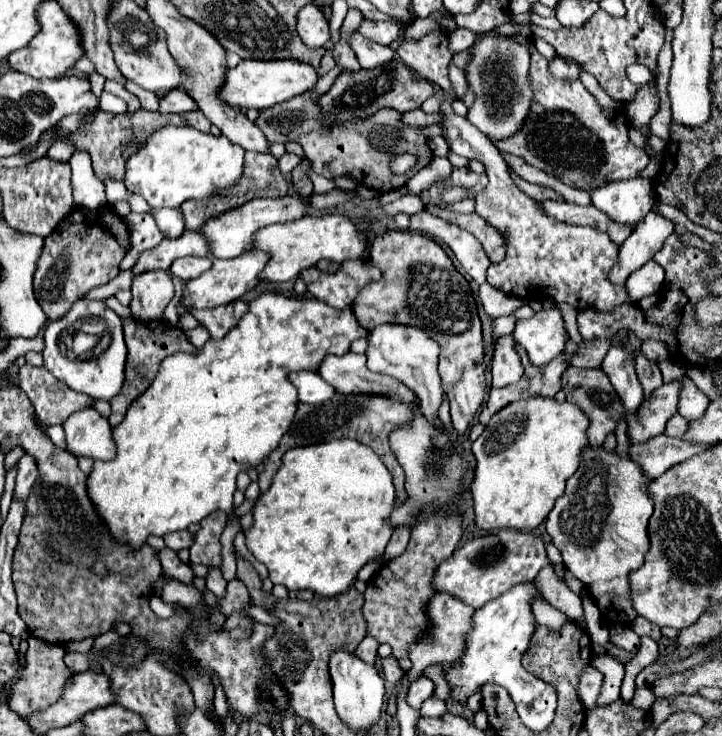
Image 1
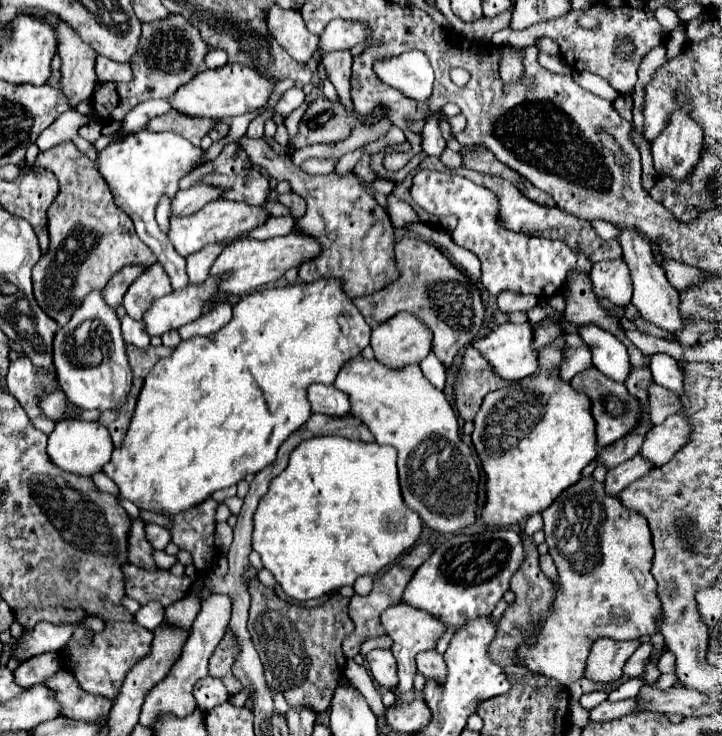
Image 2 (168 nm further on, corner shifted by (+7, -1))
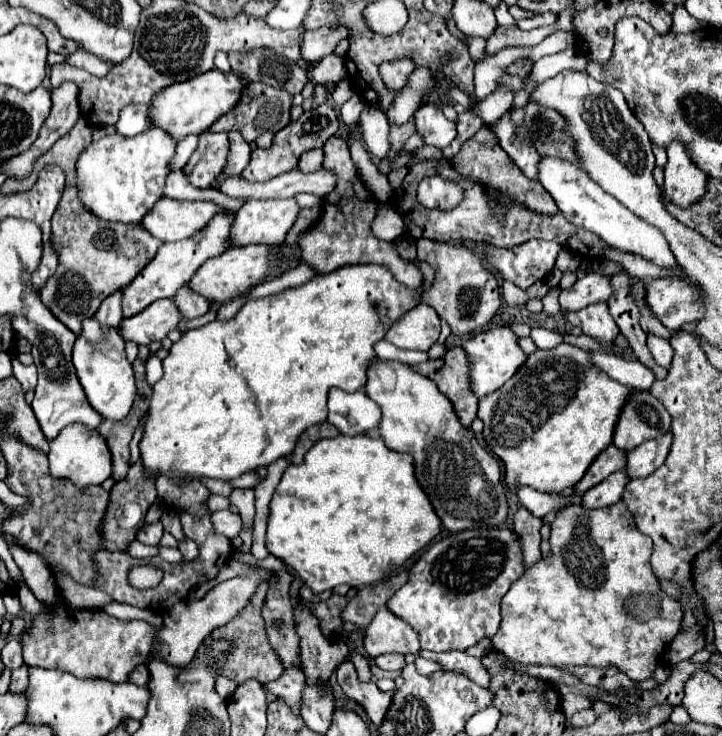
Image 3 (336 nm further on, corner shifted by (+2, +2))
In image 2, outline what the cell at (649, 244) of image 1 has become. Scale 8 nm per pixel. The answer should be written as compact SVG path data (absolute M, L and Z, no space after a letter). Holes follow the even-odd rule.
M624 258L596 262L590 274L594 294L606 296L616 306L628 306L632 298L632 280L628 276L628 264Z

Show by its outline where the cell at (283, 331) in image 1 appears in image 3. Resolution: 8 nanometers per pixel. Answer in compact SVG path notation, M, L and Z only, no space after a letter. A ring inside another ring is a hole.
M345 265L343 269L337 269L333 273L325 273L325 277L317 275L313 277L309 283L293 287L293 289L285 289L277 295L269 295L269 297L261 297L261 299L251 299L247 301L239 313L227 321L211 321L199 329L191 329L187 331L177 343L173 343L173 347L169 349L169 355L163 359L165 365L165 375L161 377L161 381L153 387L153 399L151 399L151 407L149 407L149 419L147 419L147 427L145 427L145 435L139 443L141 449L141 457L143 457L143 465L147 467L147 471L151 473L165 473L169 475L175 483L181 483L183 477L191 475L191 477L213 477L213 479L233 479L239 477L247 471L253 471L261 465L269 465L273 461L277 461L279 457L287 455L293 451L299 435L311 427L321 423L323 419L327 419L327 393L329 389L337 387L341 391L353 393L359 391L365 381L367 381L367 367L377 359L375 353L375 343L381 341L387 333L387 329L401 317L405 315L409 309L413 309L419 301L419 291L411 291L405 285L401 285L389 269L385 269L383 265Z

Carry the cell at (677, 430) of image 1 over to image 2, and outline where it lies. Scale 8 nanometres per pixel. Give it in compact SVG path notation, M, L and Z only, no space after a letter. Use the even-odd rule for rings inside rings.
M654 382L648 392L650 392L650 422L654 426L662 424L672 414L680 414L680 400L676 400L672 392L664 390Z

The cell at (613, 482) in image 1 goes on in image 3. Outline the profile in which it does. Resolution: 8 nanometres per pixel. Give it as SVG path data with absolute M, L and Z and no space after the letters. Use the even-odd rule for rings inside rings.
M615 503L605 509L583 509L571 505L551 523L551 553L531 565L507 591L501 605L501 627L491 639L493 647L505 657L525 665L589 665L615 667L633 681L651 679L659 657L665 653L677 635L683 611L677 601L665 595L653 575L649 557L653 551L651 537L643 535L625 503Z

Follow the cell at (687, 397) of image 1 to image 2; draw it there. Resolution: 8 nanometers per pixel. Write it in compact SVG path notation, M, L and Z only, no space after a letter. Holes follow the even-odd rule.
M654 354L652 362L650 362L650 372L652 378L656 380L656 384L668 388L670 392L674 392L676 396L684 394L684 372L678 366L678 362L668 356L668 354Z

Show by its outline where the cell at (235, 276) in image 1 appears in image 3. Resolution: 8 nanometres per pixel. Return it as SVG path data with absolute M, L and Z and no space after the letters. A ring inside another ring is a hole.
M159 299L133 317L125 317L119 325L121 337L137 345L163 341L171 329L177 327L181 315L171 299Z

